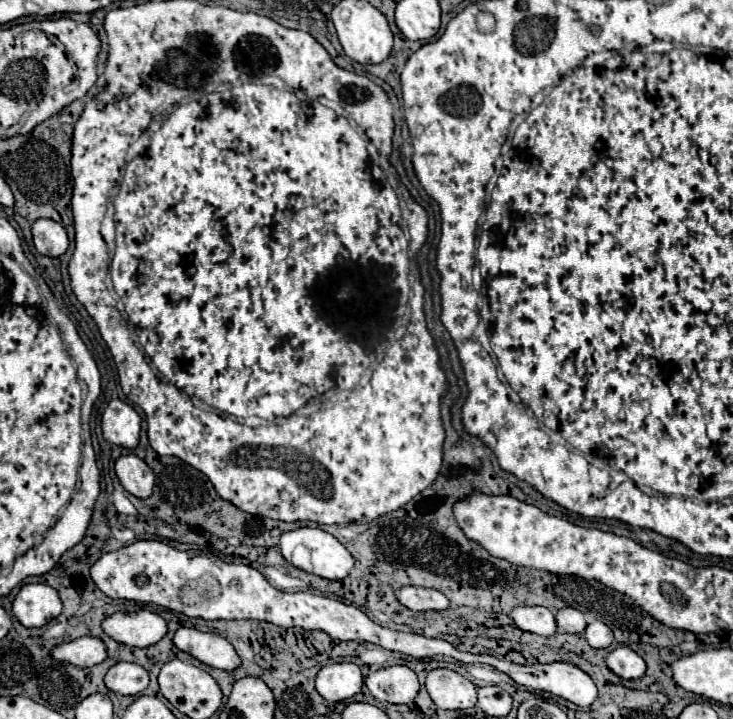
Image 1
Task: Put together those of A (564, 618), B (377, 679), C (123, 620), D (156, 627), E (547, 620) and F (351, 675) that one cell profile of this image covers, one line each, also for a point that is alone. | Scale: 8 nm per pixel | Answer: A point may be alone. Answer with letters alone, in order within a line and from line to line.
A
B
C D
E
F

